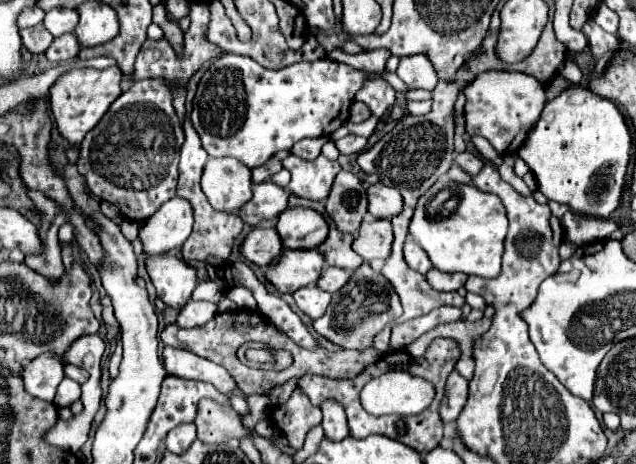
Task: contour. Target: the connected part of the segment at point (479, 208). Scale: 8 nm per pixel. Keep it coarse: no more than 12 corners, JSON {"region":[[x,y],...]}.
{"region":[[441,179],[409,233],[435,269],[501,269],[497,195]]}

